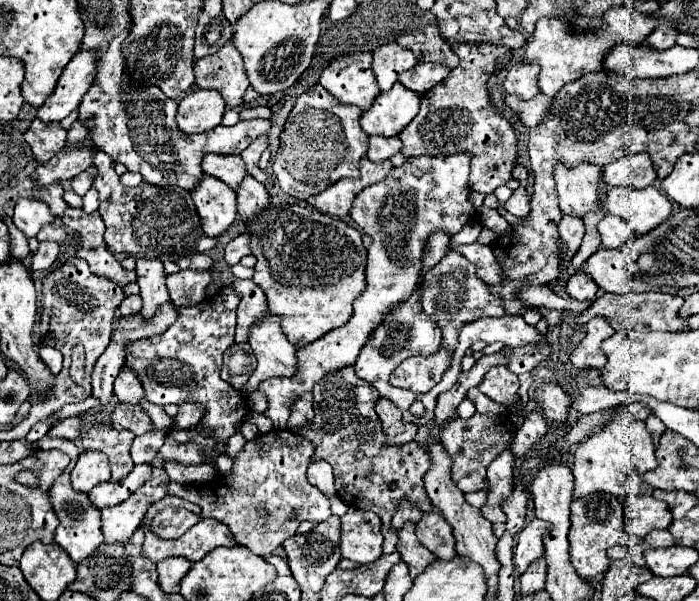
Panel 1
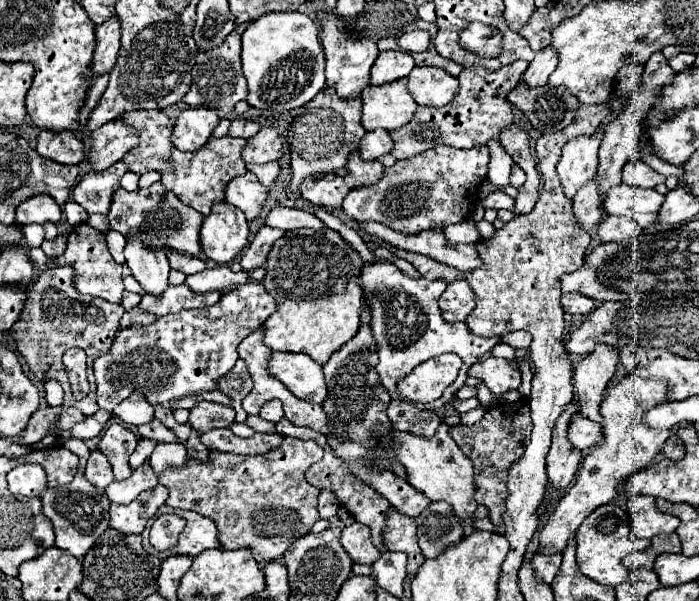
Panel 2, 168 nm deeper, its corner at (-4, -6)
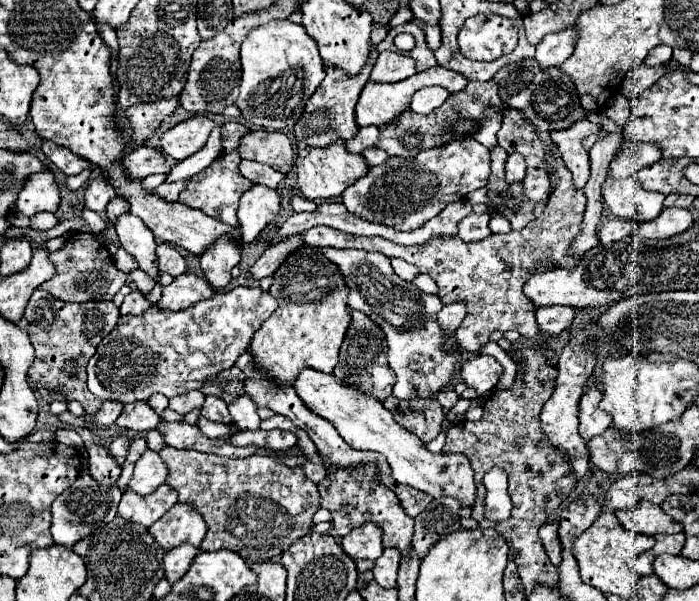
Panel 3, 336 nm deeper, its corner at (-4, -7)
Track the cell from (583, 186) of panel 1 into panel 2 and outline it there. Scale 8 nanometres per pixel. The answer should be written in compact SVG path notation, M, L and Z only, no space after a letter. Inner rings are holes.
M597 132L595 136L579 136L563 146L557 174L561 178L567 198L573 198L583 184L593 180L601 138L603 132Z

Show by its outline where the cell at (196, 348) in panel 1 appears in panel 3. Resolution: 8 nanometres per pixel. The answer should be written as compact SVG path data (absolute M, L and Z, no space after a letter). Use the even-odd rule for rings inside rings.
M235 287L227 293L215 293L211 299L199 301L183 311L169 311L157 305L151 305L139 317L119 317L117 327L99 343L97 353L87 365L87 385L93 395L103 401L147 401L153 393L163 393L165 397L183 395L191 389L203 387L207 377L217 375L223 369L233 367L239 355L243 355L255 335L255 331L267 321L277 309L271 293L261 291L259 287Z

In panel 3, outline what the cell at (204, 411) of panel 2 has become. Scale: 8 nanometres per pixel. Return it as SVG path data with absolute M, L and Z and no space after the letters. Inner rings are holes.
M207 395L205 403L201 407L201 415L207 417L209 421L217 421L217 423L231 423L231 415L227 411L227 403L217 397L217 395Z

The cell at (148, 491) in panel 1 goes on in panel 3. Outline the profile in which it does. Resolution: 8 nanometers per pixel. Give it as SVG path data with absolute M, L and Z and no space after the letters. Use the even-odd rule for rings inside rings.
M167 483L157 487L151 495L145 495L145 497L133 491L127 491L123 493L123 499L119 503L119 515L127 521L149 527L151 523L161 519L175 503L177 503L177 493Z

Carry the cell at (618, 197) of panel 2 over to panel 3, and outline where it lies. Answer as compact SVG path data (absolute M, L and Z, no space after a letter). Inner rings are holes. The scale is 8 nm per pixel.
M635 173L625 179L607 177L603 185L603 199L613 215L643 223L655 219L663 211L665 195L643 189Z

